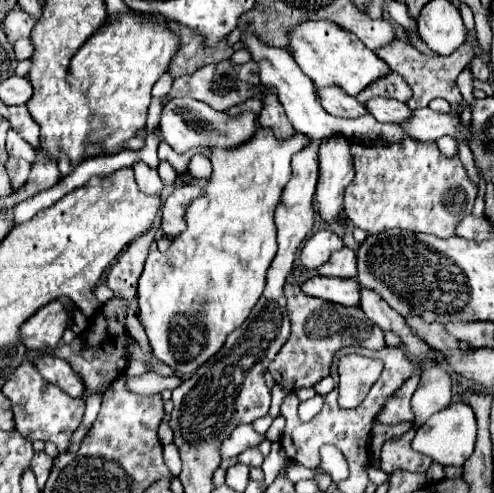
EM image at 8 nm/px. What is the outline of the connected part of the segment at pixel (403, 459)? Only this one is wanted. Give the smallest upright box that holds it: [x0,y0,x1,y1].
[380,428,432,474]

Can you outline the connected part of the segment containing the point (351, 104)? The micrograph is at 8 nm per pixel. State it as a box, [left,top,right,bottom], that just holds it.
[318,88,370,118]

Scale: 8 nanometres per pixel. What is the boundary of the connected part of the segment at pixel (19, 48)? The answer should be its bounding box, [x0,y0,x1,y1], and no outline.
[14,38,34,60]

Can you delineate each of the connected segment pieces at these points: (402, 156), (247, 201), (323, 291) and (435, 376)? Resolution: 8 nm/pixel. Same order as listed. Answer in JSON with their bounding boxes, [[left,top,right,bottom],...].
[[344,140,478,238],[138,128,308,372],[300,276,360,306],[412,368,452,428]]

